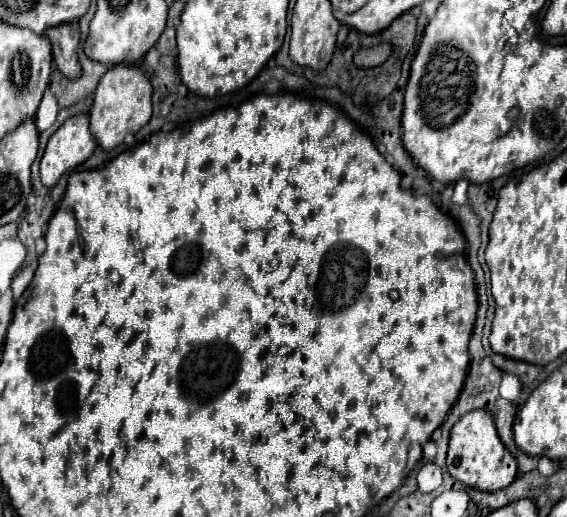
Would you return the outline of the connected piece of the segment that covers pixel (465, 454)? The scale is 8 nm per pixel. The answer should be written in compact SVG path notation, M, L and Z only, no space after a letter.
M482 410L468 412L460 422L454 424L450 432L446 468L454 480L482 492L496 492L506 488L508 484L514 482L518 472L514 456L500 442L492 416L488 416L488 412L482 412Z

